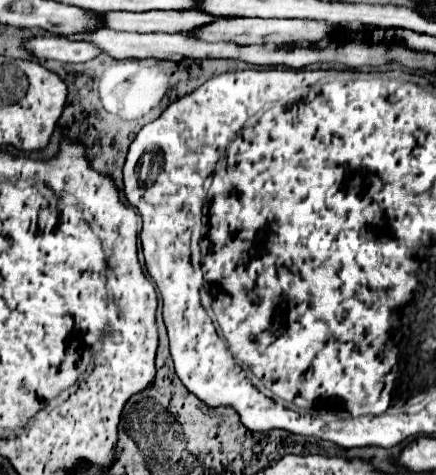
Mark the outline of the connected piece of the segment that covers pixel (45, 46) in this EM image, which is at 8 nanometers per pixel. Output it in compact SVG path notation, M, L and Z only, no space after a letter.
M54 35L28 39L24 43L24 49L40 61L56 59L62 63L84 63L94 59L100 53L100 49L94 47L92 43L68 41L64 37L54 37Z

